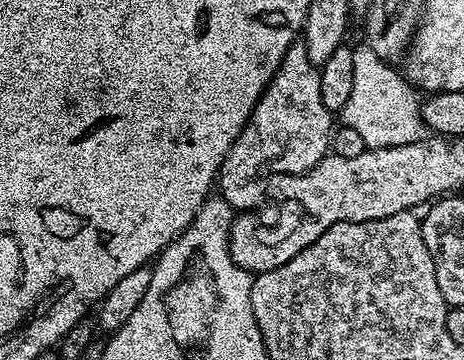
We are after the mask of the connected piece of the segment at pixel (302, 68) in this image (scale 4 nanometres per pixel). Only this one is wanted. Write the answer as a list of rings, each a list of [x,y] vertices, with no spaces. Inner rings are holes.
[[[293,43],[282,58],[279,70],[265,87],[255,110],[249,115],[239,138],[235,138],[231,150],[225,155],[219,194],[233,209],[260,209],[263,204],[260,180],[268,176],[284,178],[303,174],[314,168],[330,151],[335,116],[327,110],[327,106],[323,106],[320,85],[318,65],[307,58],[304,43]]]

